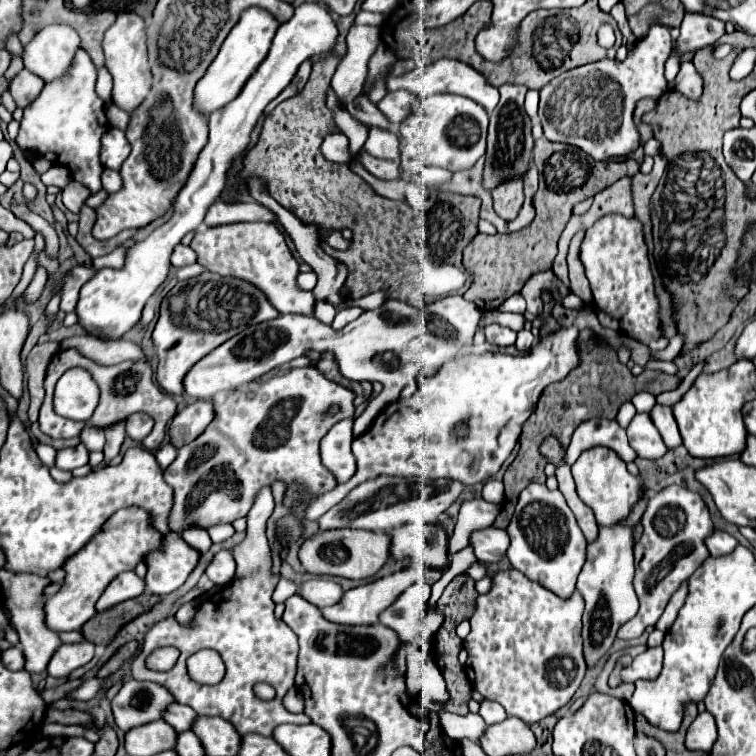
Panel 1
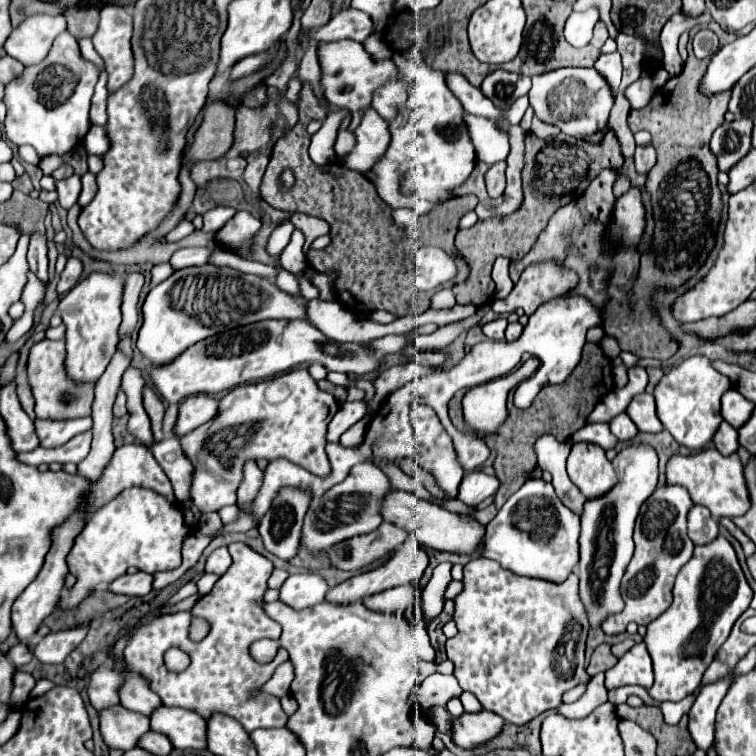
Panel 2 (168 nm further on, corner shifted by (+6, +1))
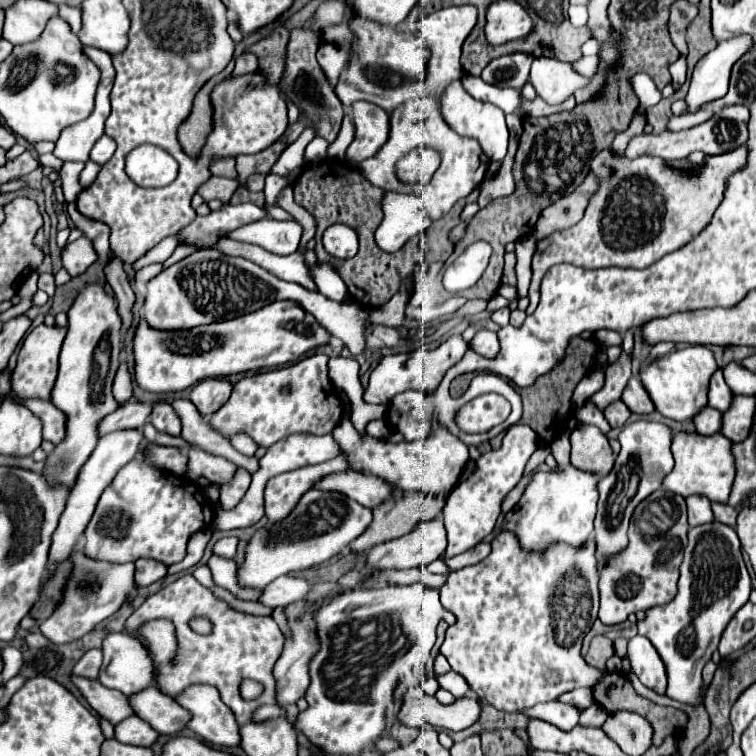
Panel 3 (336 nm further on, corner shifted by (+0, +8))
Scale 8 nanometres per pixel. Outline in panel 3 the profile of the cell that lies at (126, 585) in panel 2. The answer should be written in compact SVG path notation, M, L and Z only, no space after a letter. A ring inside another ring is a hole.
M138 558L136 560L136 582L138 586L150 586L156 580L162 580L166 576L166 566L152 558Z

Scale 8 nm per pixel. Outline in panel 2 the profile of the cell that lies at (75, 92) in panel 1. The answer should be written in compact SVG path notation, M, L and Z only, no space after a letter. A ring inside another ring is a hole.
M64 31L40 65L26 67L16 81L8 83L4 105L8 107L4 131L14 145L32 145L40 157L66 155L80 145L90 129L90 99L98 81L96 67L84 61L78 41ZM60 75L60 77L58 77ZM60 79L60 81L58 81ZM66 91L74 91L70 97Z

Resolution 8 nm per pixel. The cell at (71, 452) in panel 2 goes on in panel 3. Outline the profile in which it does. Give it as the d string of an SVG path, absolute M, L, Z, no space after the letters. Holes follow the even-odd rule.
M126 402L112 414L108 414L102 420L102 426L98 428L98 434L108 434L114 430L126 430L126 428L142 428L146 424L146 418L150 416L152 404L146 402Z

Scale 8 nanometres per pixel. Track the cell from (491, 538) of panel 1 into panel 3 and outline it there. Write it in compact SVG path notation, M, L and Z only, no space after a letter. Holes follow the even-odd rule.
M354 470L328 474L322 480L318 480L314 484L314 488L340 492L340 494L360 502L366 508L374 508L374 506L382 504L386 498L390 498L390 490L392 490L392 486L388 486L380 478L362 474L362 472L354 472Z

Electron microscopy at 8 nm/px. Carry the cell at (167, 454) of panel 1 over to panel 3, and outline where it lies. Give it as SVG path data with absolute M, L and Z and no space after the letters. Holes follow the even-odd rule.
M196 446L188 450L188 478L198 480L200 476L206 476L210 482L230 482L236 474L238 466L222 456L208 454Z

